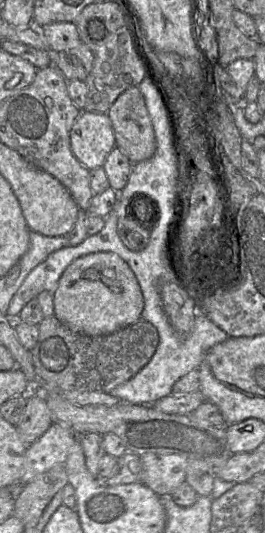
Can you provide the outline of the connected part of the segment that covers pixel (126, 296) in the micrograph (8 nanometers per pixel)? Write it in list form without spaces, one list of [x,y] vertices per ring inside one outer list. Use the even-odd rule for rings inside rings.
[[[96,252],[70,263],[53,292],[54,316],[71,331],[100,336],[137,322],[141,318],[144,298],[130,266],[116,253]]]

